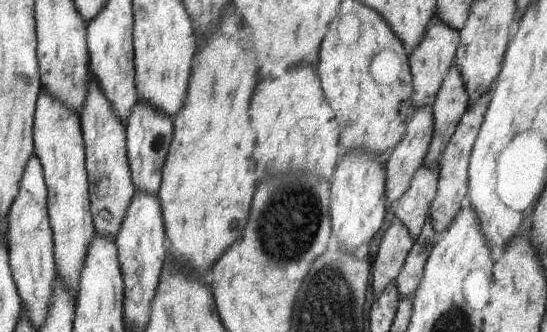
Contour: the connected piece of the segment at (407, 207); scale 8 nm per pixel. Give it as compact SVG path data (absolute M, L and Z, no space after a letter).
M419 166L413 174L407 191L393 206L395 220L407 228L411 240L415 240L426 222L431 200L435 197L438 168Z

